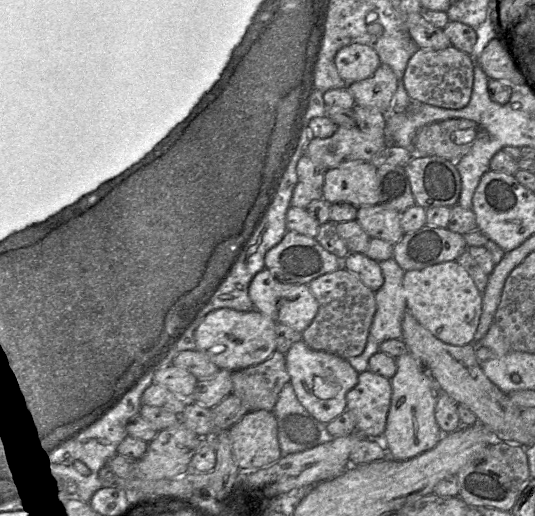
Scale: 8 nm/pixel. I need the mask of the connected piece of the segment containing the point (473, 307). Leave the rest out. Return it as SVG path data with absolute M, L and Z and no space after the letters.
M456 261L405 271L403 288L407 311L436 338L454 346L473 342L482 313L483 294Z

